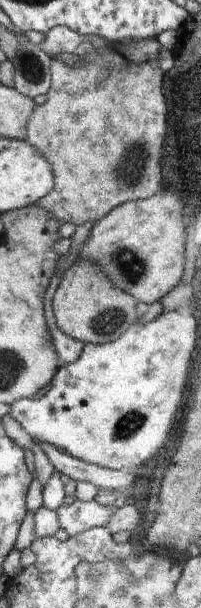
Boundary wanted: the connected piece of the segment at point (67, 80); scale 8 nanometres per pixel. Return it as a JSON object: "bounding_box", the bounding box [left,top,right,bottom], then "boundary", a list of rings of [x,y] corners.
{"bounding_box":[25,38,167,227],"boundary":[[[157,38],[137,42],[107,41],[99,54],[83,54],[79,56],[80,63],[77,61],[72,67],[52,60],[51,84],[45,94],[47,100],[36,106],[26,127],[25,141],[46,156],[54,172],[54,190],[35,204],[37,208],[47,210],[63,224],[69,222],[79,227],[87,222],[96,223],[121,204],[151,198],[161,190],[159,156],[167,132],[167,108],[161,90],[163,72],[157,68],[157,52],[160,50]]]}

